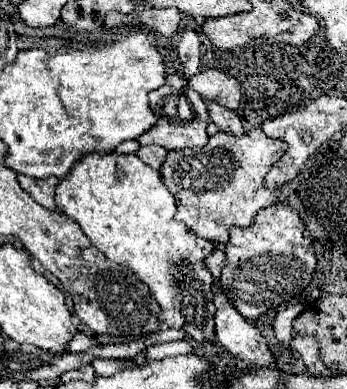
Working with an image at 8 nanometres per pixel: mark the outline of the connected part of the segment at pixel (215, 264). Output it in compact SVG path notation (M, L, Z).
M215 250L215 254L213 256L209 256L209 260L205 260L207 262L207 268L211 270L211 274L213 274L213 278L215 278L215 282L217 282L217 276L219 276L219 270L221 270L221 266L223 266L223 258L225 254L221 252L221 250Z

